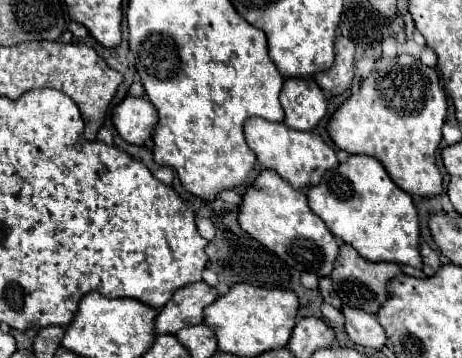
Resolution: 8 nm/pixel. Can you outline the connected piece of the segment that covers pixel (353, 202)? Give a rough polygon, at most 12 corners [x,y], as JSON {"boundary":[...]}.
{"boundary":[[350,155],[310,209],[364,259],[422,269],[418,211]]}

